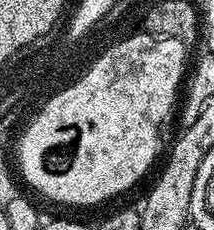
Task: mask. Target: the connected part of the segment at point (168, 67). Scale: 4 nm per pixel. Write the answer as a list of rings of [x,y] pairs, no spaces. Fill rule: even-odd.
[[[127,34],[127,43],[114,47],[90,74],[54,99],[42,113],[41,119],[24,134],[25,143],[16,149],[16,167],[17,170],[18,167],[22,170],[27,185],[35,187],[40,194],[47,195],[58,203],[90,207],[93,203],[102,203],[105,199],[128,190],[137,179],[144,178],[146,170],[153,165],[154,158],[158,155],[158,134],[162,131],[162,122],[169,117],[170,110],[174,107],[182,74],[185,71],[187,74],[188,71],[188,47],[175,39],[137,34]]]

